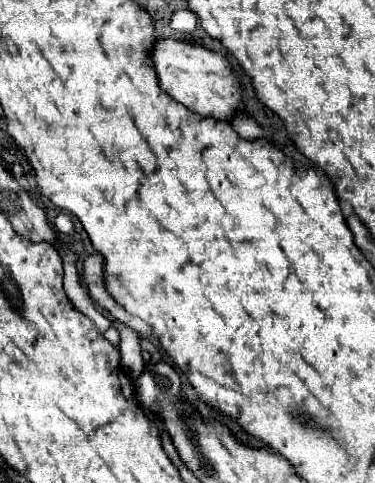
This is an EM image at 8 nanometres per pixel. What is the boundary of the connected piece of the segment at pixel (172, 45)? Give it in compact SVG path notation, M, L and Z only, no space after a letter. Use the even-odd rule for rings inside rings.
M158 37L152 43L150 61L158 75L160 89L166 89L166 93L172 99L186 105L190 111L196 111L198 115L212 117L212 119L230 121L232 113L244 109L240 103L240 83L222 55L208 51L202 45L184 43L172 37L168 39Z

